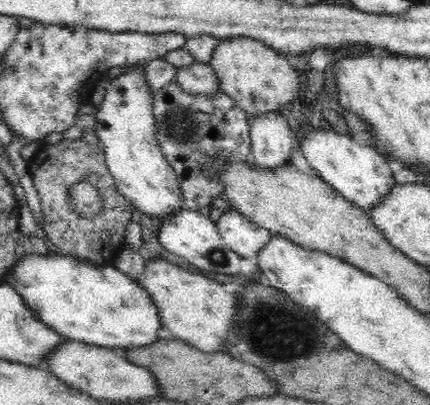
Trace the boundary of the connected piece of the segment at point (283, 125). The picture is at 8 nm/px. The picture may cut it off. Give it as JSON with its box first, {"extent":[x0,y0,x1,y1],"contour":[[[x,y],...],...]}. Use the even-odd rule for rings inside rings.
{"extent":[248,112,294,170],"contour":[[[268,112],[264,116],[248,115],[248,123],[255,166],[276,170],[278,166],[290,164],[294,137],[286,117],[280,112]]]}

